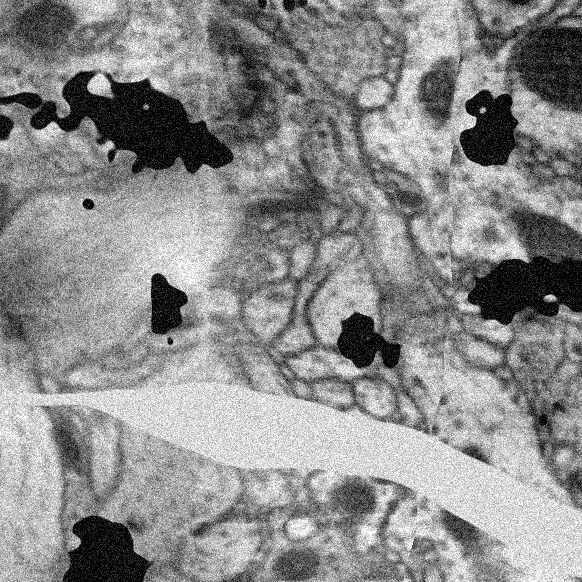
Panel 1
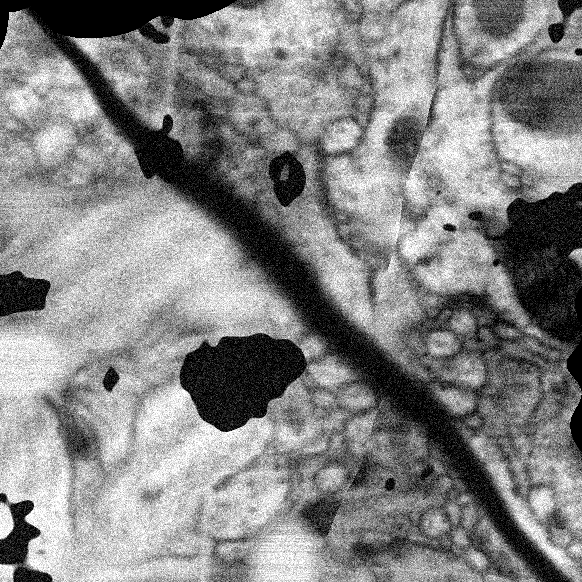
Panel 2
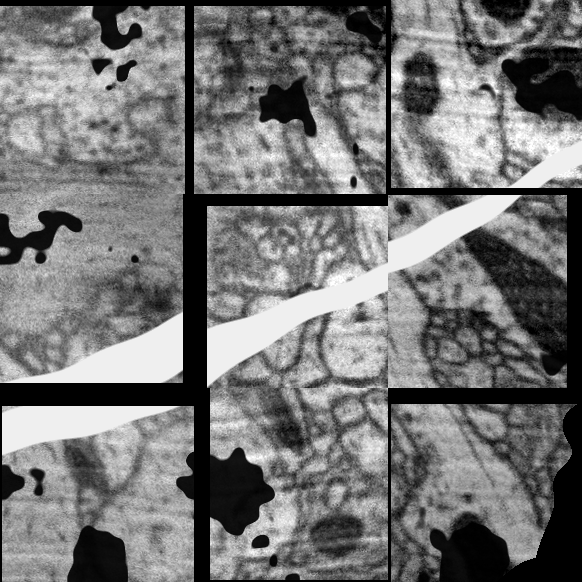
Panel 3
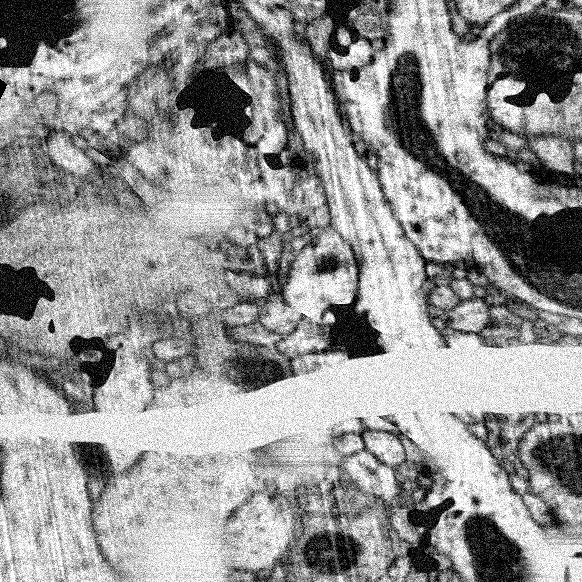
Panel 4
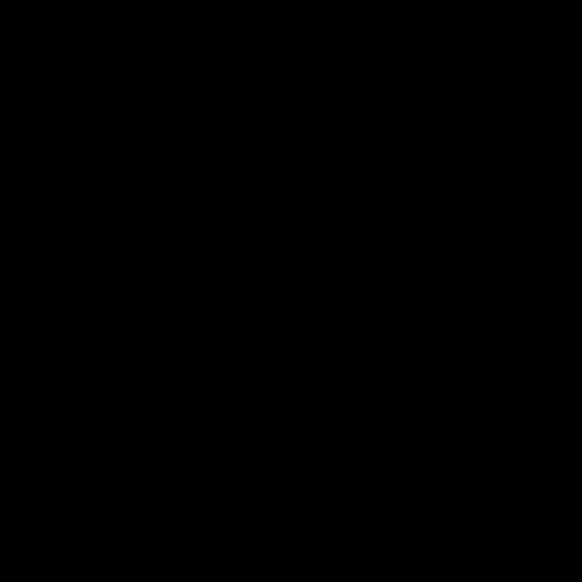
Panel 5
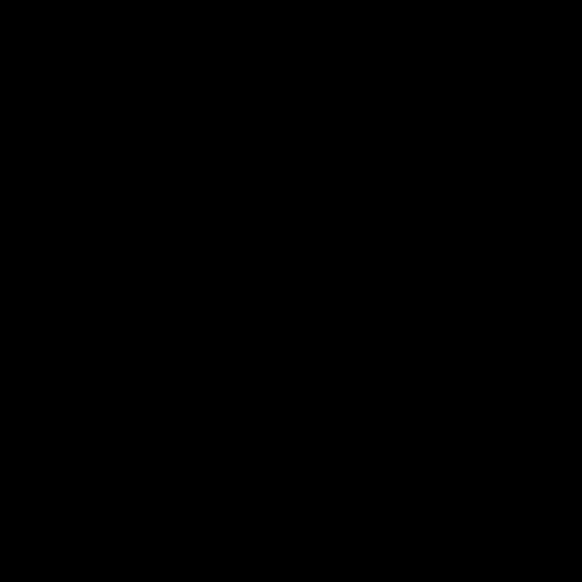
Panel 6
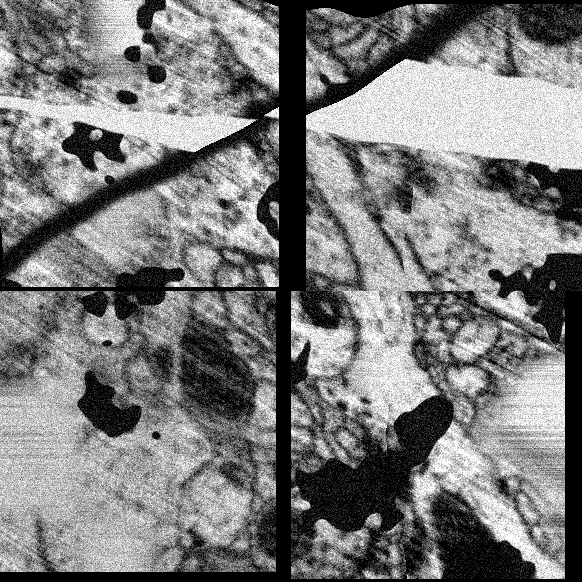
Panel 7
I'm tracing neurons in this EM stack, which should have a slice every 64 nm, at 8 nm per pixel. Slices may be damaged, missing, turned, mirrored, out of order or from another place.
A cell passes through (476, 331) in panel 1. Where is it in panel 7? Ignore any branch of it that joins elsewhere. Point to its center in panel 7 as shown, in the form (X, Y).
(477, 337)

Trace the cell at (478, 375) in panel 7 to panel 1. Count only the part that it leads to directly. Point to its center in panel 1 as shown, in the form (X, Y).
(480, 355)

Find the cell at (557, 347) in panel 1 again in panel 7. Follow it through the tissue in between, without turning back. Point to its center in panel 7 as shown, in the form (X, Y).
(503, 362)

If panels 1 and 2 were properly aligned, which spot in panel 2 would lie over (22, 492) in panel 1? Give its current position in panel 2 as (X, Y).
(28, 481)

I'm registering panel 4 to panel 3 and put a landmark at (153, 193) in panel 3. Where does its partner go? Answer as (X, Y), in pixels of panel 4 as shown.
(154, 186)

